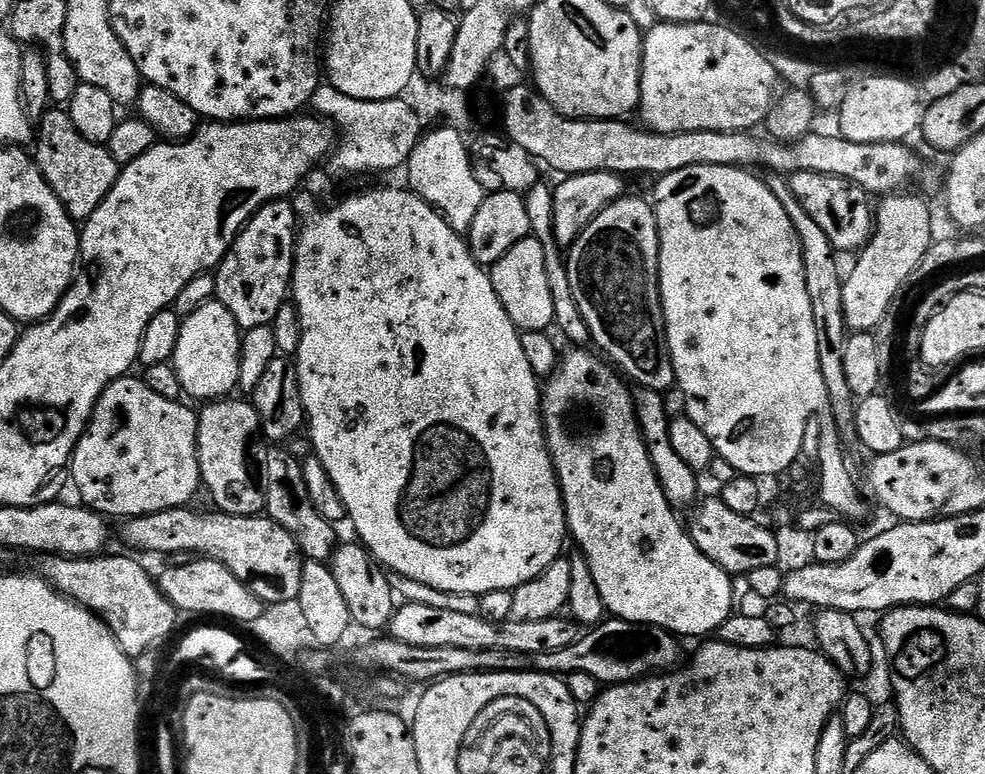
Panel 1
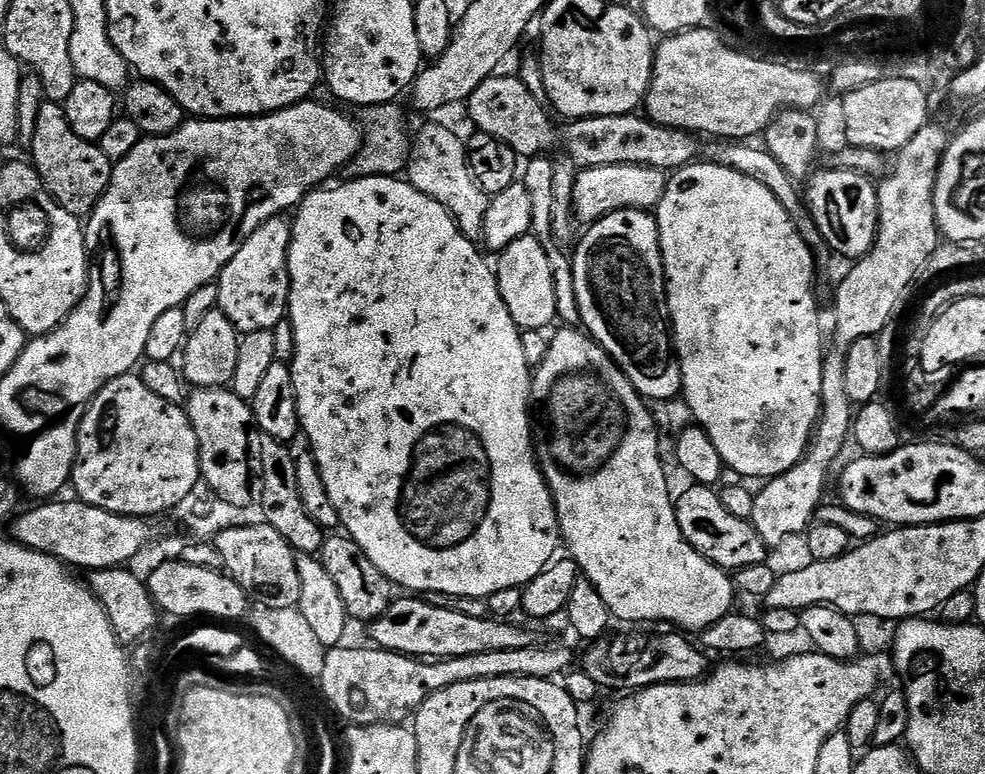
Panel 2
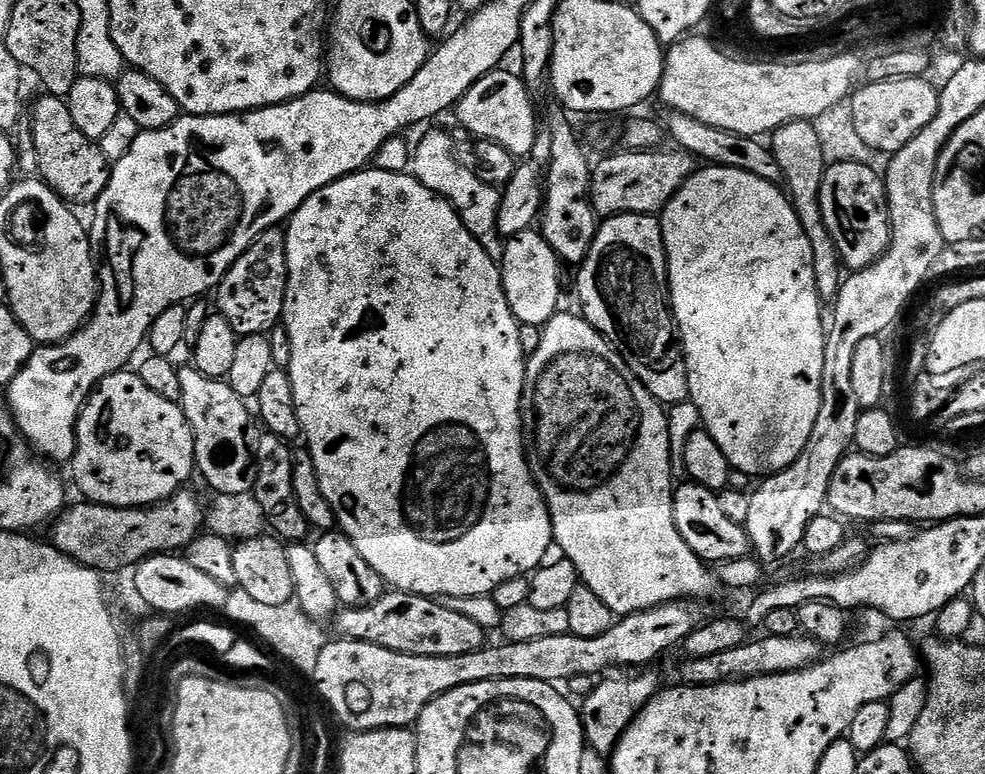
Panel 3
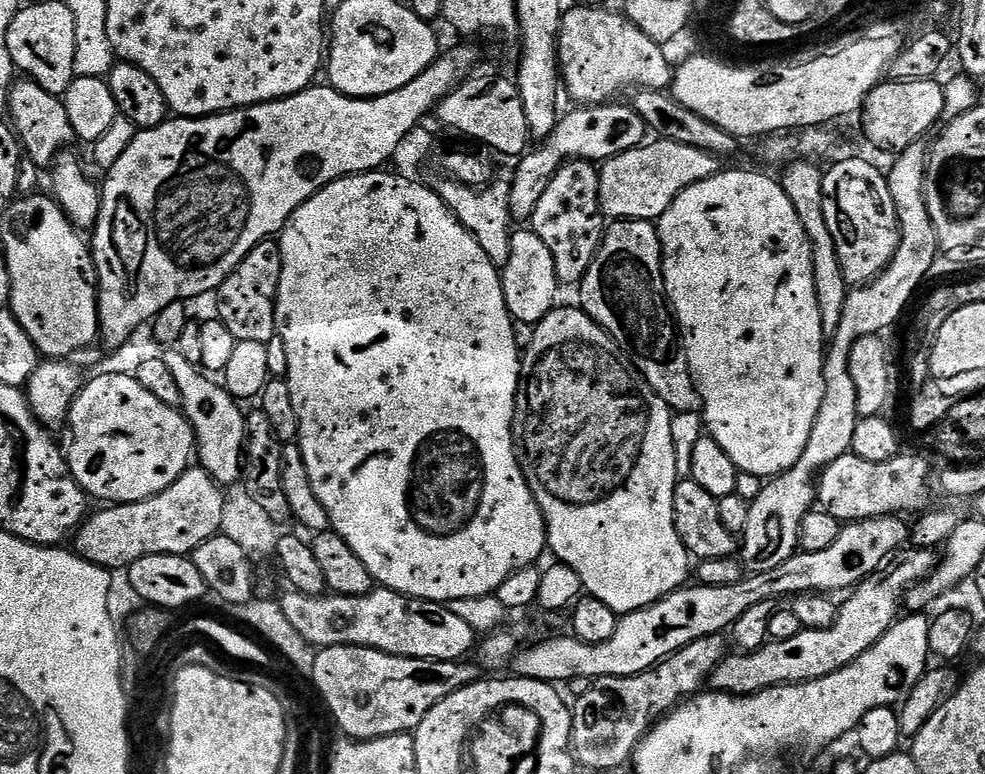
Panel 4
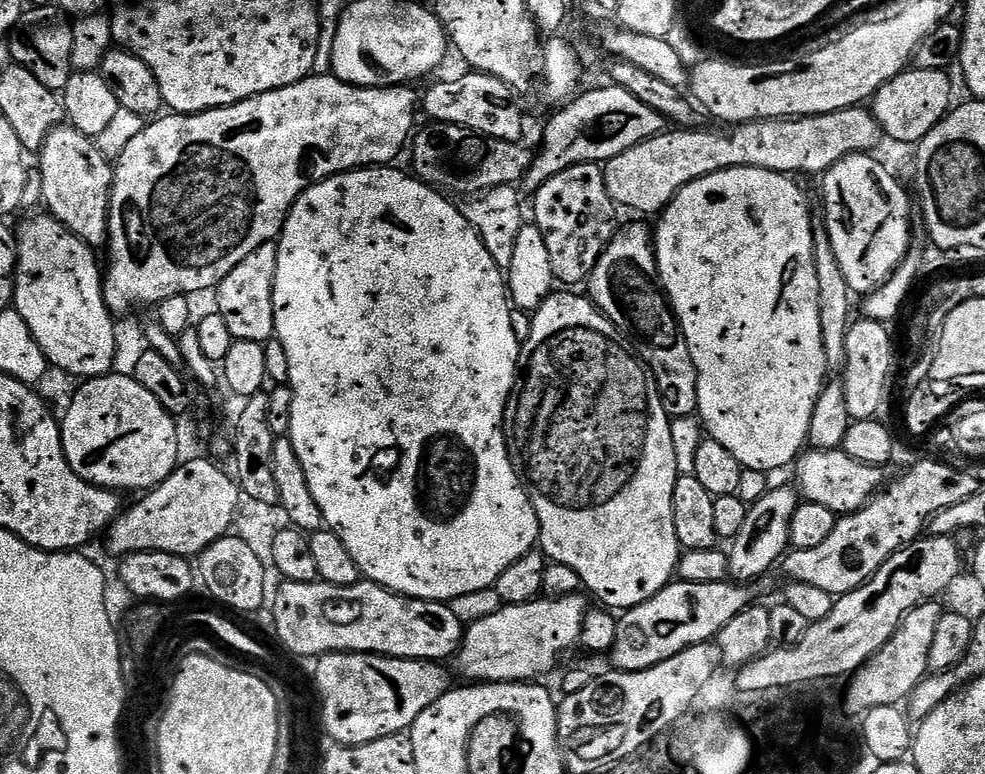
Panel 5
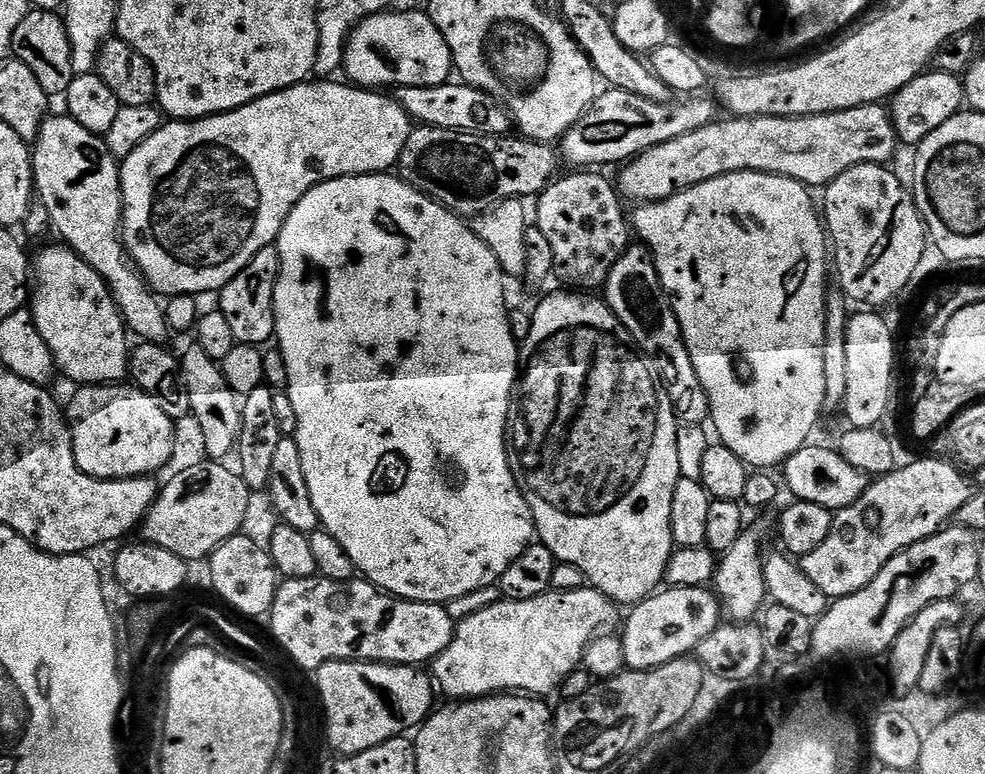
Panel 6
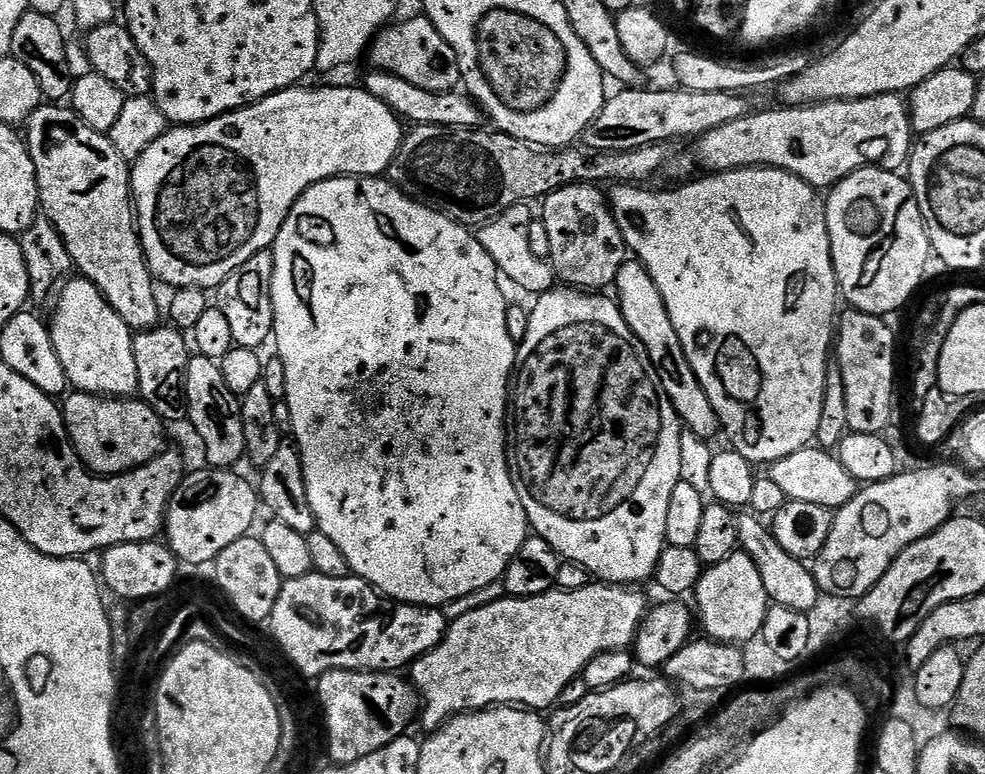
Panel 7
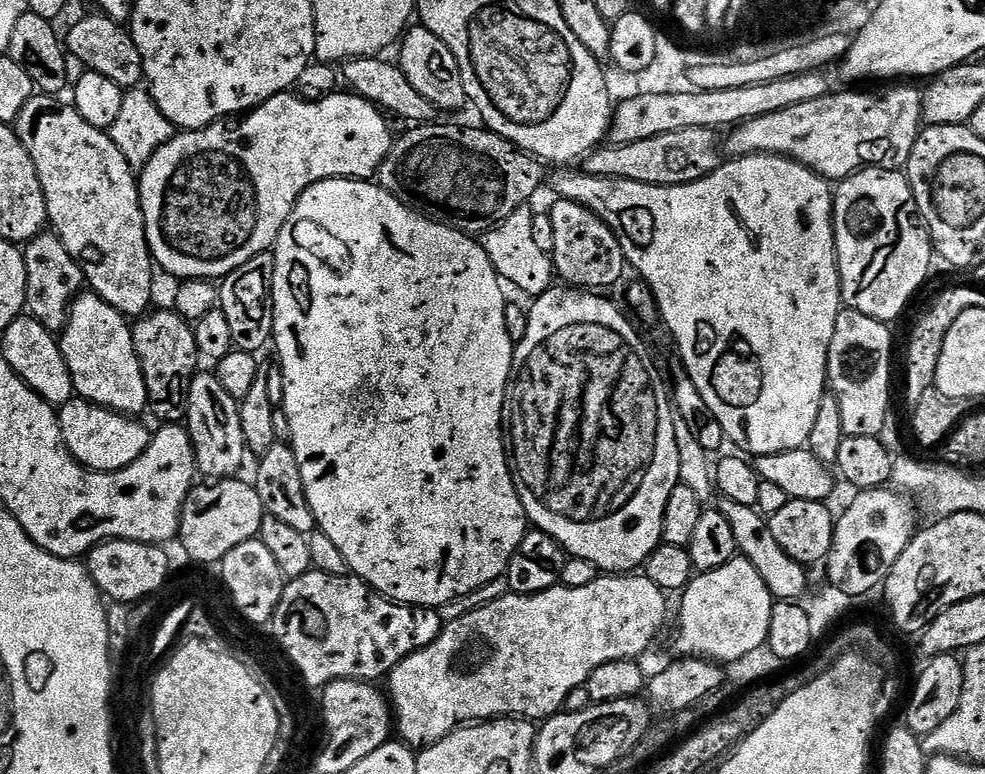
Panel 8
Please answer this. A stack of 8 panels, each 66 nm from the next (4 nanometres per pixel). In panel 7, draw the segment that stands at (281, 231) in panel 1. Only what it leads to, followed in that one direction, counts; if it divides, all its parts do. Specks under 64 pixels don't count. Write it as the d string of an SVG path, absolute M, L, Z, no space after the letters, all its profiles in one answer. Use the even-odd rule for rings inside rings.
M271 250L254 254L250 262L242 262L238 270L234 270L220 283L218 289L218 307L222 314L226 314L226 319L230 322L230 330L234 333L234 345L238 348L263 349L263 344L269 343L273 335L272 323L274 322L274 310L272 309L272 279L274 278L274 254Z

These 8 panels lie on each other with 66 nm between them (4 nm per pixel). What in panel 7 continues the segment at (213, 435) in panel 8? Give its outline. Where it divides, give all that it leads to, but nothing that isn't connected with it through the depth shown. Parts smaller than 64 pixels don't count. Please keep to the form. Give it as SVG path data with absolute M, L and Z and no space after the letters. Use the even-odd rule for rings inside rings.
M199 354L188 361L184 379L184 396L188 399L187 423L192 423L198 439L204 443L204 456L213 468L231 469L245 459L244 435L242 434L241 397L226 386L219 363Z

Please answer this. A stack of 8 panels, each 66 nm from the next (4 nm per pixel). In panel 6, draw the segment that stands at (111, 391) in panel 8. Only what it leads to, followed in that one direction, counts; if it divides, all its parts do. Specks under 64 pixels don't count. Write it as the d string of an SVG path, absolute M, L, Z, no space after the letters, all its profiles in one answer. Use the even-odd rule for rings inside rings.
M56 242L53 248L48 248L37 256L34 256L34 287L30 292L30 311L34 322L38 326L38 334L42 334L42 338L46 341L46 346L50 346L50 354L54 358L59 375L62 377L69 376L76 383L76 386L91 386L93 384L119 384L129 375L130 372L130 347L128 348L128 340L130 341L130 333L125 325L124 320L120 316L120 311L116 308L116 303L112 297L112 291L108 288L108 284L100 275L98 270L94 270L80 255L72 251L71 248L63 243Z

